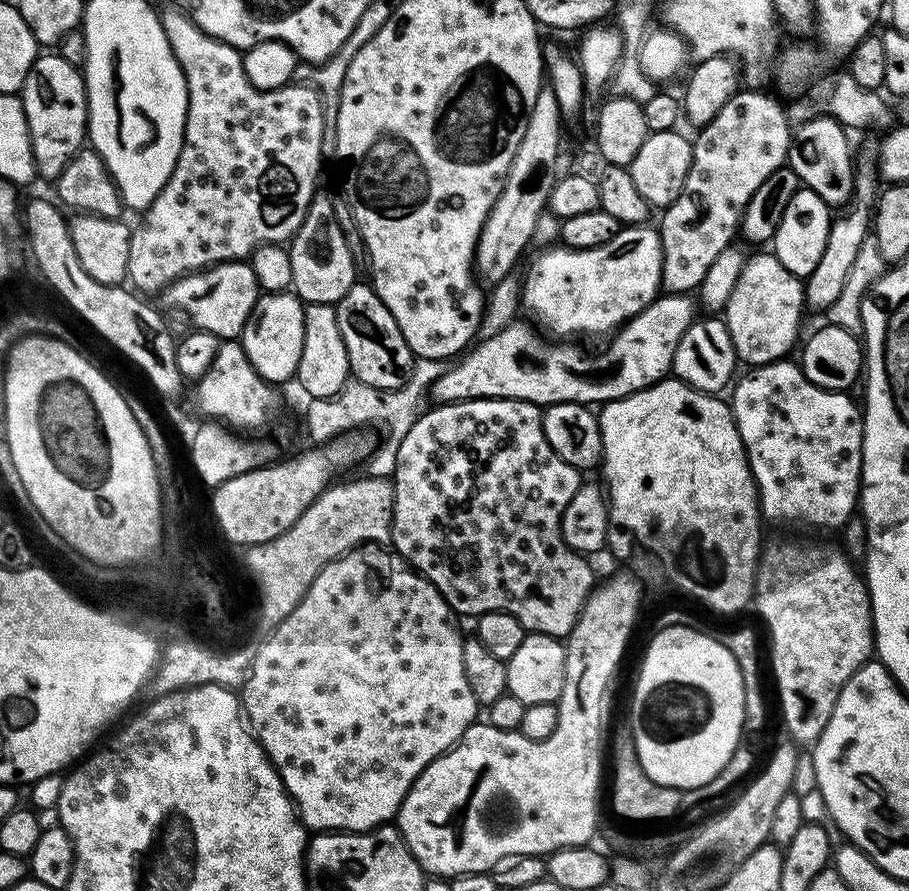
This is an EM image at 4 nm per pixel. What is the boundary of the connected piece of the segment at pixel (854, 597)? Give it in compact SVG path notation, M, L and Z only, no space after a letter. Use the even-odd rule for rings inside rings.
M780 544L773 552L765 551L756 570L756 587L754 589L754 608L760 611L764 624L768 627L768 640L772 643L772 676L776 679L776 696L780 699L780 712L784 715L784 728L797 740L795 743L811 745L826 730L830 714L838 702L842 686L863 664L869 663L874 652L872 639L872 603L868 597L868 585L861 573L839 552L828 544Z

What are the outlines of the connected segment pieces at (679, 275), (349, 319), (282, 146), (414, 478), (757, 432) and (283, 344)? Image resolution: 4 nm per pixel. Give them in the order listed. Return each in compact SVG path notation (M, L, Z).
M737 90L730 102L726 102L726 106L722 106L722 110L718 110L718 114L714 114L714 118L710 118L710 122L694 136L692 161L682 194L678 194L676 201L663 209L661 216L664 217L658 223L664 255L660 282L668 292L692 294L699 289L714 258L737 239L740 220L744 217L750 198L754 198L754 190L758 190L758 186L762 186L762 182L766 182L774 170L785 167L794 132L788 125L785 105L779 104L766 91Z
M357 282L335 304L336 317L338 318L338 330L342 330L342 342L346 342L346 354L350 358L352 367L351 375L370 386L380 388L402 388L403 384L411 381L412 363L414 357L410 346L406 346L406 338L402 338L402 330L398 330L398 322L394 322L394 314L386 310L382 298L378 298L375 288L368 282Z
M187 11L159 13L160 25L164 28L166 38L170 42L170 50L178 62L178 66L184 75L186 90L188 91L188 117L184 127L184 145L180 151L178 162L158 198L143 213L144 221L130 232L130 250L128 251L127 279L132 280L131 287L141 293L163 293L169 284L179 280L181 276L189 272L199 272L201 268L211 268L214 264L224 264L227 260L247 261L256 249L263 244L287 245L295 236L302 222L306 218L306 210L310 202L318 194L316 183L320 180L320 159L325 155L322 150L322 138L324 137L324 102L320 99L319 92L307 83L293 82L284 88L274 90L258 90L246 78L244 58L241 49L230 46L210 34L206 34L196 25Z
M457 400L454 404L437 403L436 408L432 408L424 417L413 419L410 430L401 438L401 444L398 446L395 471L390 476L392 485L392 539L391 547L394 549L397 557L401 561L405 560L405 565L411 566L415 571L419 572L424 579L429 580L434 587L442 594L445 602L452 607L453 613L459 614L461 617L472 616L479 618L488 612L506 612L513 616L514 619L521 624L525 633L531 634L537 632L543 636L555 636L557 638L566 638L574 630L574 626L578 622L580 612L584 608L584 603L594 591L594 583L592 584L592 568L587 564L585 557L581 553L575 552L567 542L562 538L562 530L560 523L562 522L562 514L566 510L566 506L570 502L570 498L574 498L574 494L579 490L582 483L581 469L570 466L570 462L566 462L562 458L558 458L558 454L554 454L554 450L550 446L550 442L546 442L546 434L542 430L542 408L541 405L531 404L530 402L522 402L521 400Z
M788 363L753 367L749 371L752 373L744 377L741 375L731 389L732 417L736 419L738 434L744 443L744 453L748 456L748 465L756 480L760 510L765 521L801 520L816 528L840 528L851 518L852 512L854 516L860 498L864 441L862 408L857 401L855 404L848 397L847 391L831 392L822 386L814 386L814 382L806 378L799 363Z
M291 291L261 294L254 310L240 333L238 342L244 347L246 358L263 380L273 386L280 386L283 380L292 380L302 358L304 341L304 304Z

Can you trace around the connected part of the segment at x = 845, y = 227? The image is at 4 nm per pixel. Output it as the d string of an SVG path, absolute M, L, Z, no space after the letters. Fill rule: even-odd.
M857 171L856 190L854 193L855 203L843 214L840 214L845 214L845 216L837 215L835 219L833 219L832 229L826 242L826 250L822 250L822 262L818 262L818 266L812 271L811 276L807 277L806 304L809 309L828 308L843 294L844 287L848 284L848 275L851 274L852 267L855 266L856 259L860 256L860 247L863 246L864 239L866 239L867 236L869 239L870 236L869 205L877 199L878 187L876 188L876 184L878 185L878 176L875 171ZM864 204L868 204L868 208Z

